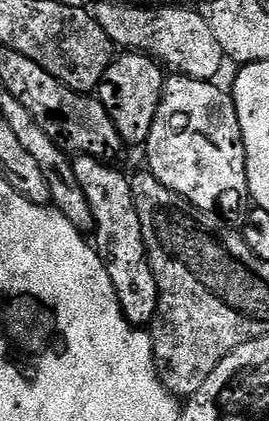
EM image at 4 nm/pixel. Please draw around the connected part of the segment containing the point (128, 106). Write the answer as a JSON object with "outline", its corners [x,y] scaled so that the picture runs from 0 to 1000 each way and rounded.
{"outline":[[[520,126],[439,128],[398,173],[383,173],[383,192],[364,202],[353,226],[398,259],[413,287],[428,287],[428,306],[442,306],[454,342],[532,344],[554,333],[561,297],[599,247],[599,219],[613,214],[617,185],[599,152]]]}

